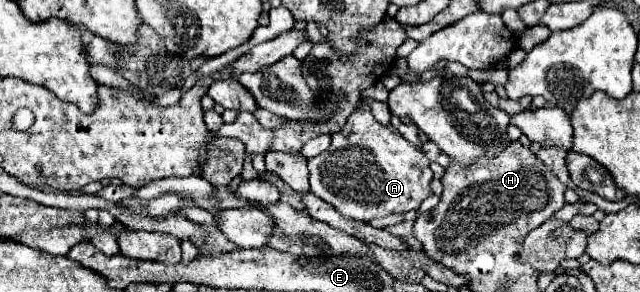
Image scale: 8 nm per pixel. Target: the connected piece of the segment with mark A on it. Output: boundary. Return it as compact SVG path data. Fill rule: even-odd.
M364 105L354 111L340 133L332 135L332 145L308 159L310 187L316 197L330 203L340 215L370 221L392 213L418 209L432 195L432 169L428 157L408 143L396 127L380 125Z

